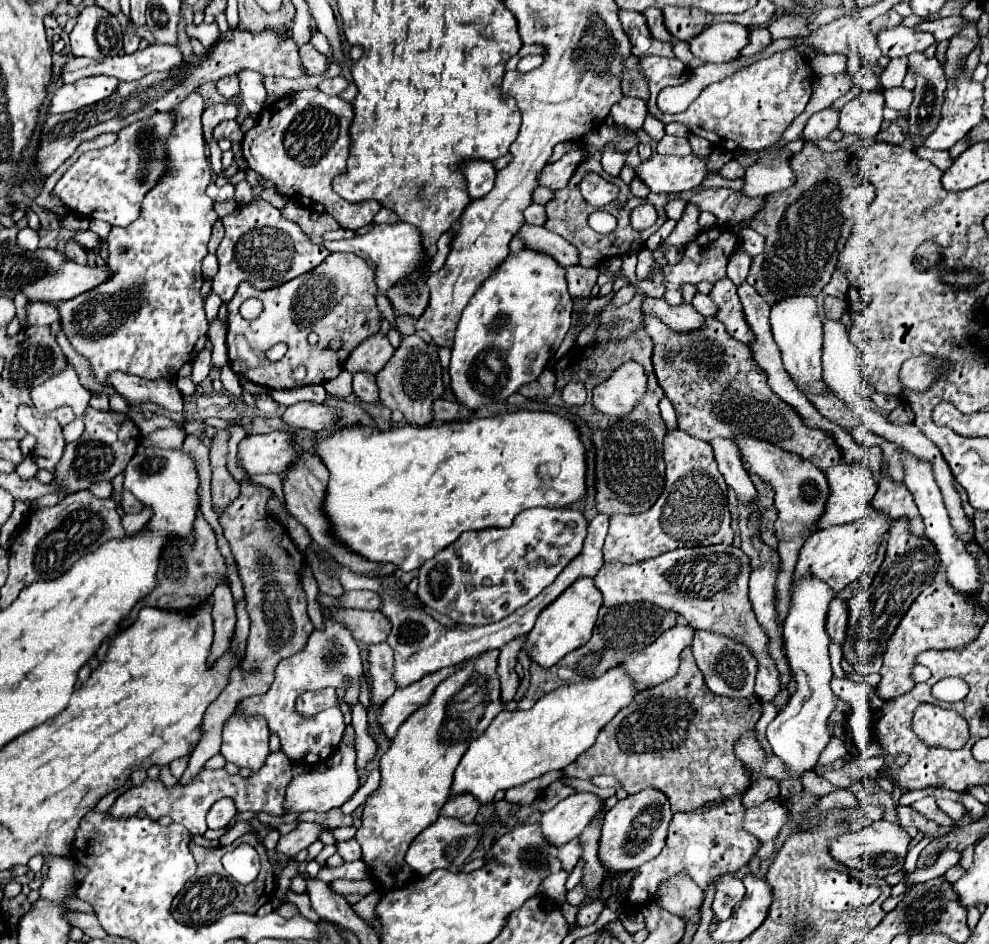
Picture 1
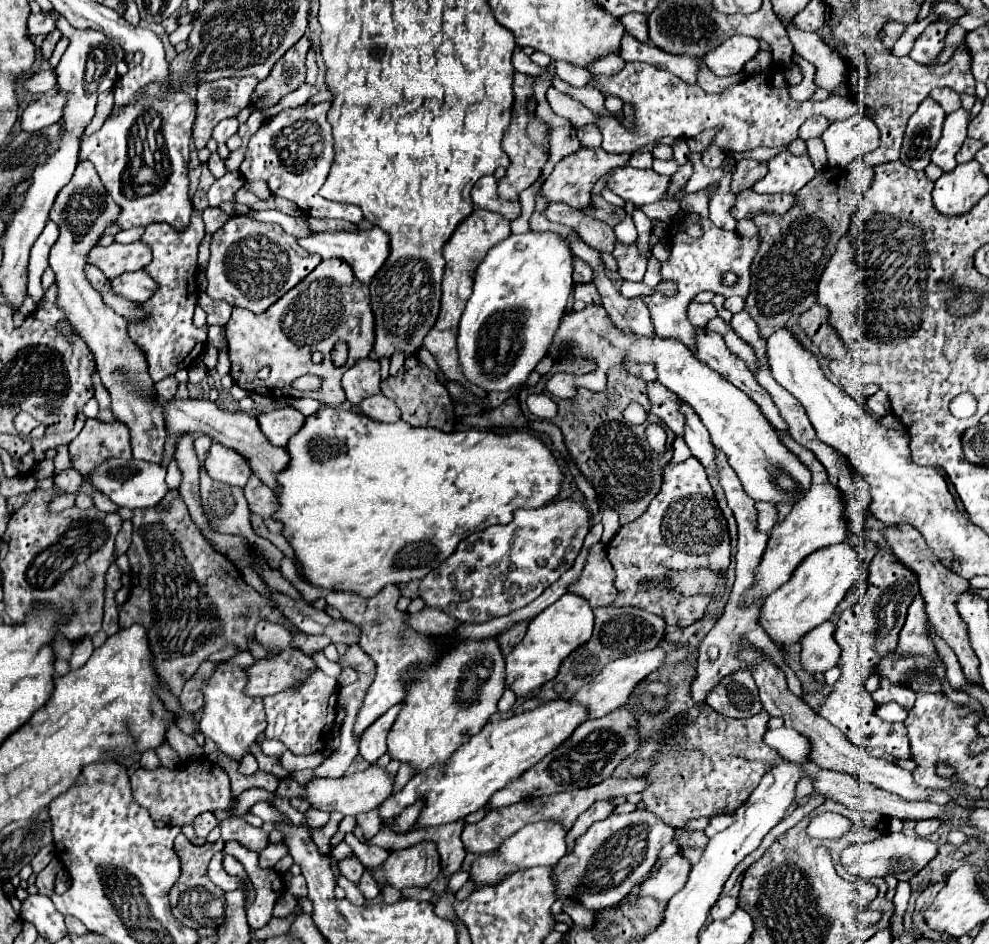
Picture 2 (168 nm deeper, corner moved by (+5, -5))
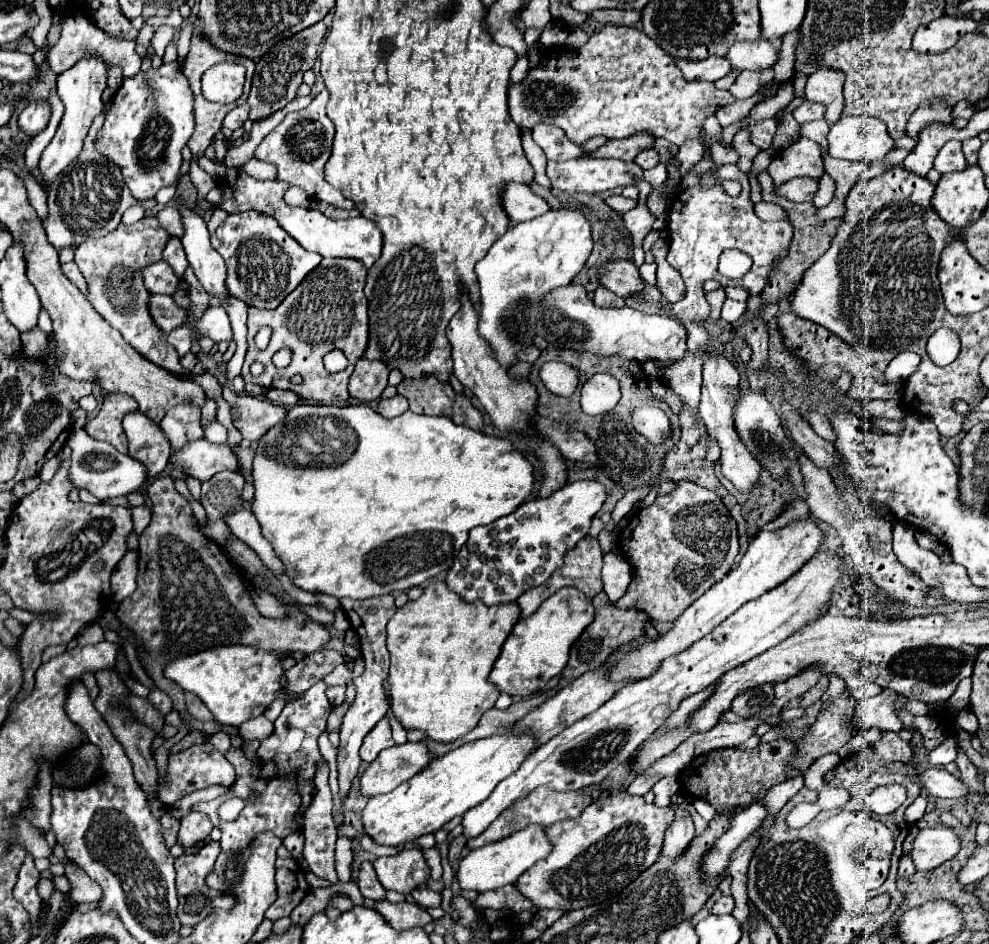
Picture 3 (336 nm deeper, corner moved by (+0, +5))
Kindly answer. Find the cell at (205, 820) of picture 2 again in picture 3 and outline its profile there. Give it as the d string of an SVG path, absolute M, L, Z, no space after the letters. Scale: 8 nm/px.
M189 812L185 818L181 818L181 828L177 842L183 846L193 846L199 840L207 840L209 832L213 830L211 820L203 812Z

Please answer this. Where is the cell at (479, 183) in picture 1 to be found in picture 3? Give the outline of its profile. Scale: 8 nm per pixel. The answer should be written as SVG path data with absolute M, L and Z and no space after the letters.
M511 182L503 186L501 204L511 224L537 218L549 210L549 204L543 198L533 194L527 184L519 184L519 182Z

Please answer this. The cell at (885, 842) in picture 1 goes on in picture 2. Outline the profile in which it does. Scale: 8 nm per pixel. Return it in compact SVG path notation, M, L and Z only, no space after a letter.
M884 834L882 838L878 838L874 842L848 846L840 854L840 862L848 874L864 878L864 880L878 878L878 876L882 878L886 874L892 874L896 880L910 880L922 868L926 868L930 864L930 860L934 860L936 854L938 854L938 846L934 842L930 842L928 838L906 836L906 834Z

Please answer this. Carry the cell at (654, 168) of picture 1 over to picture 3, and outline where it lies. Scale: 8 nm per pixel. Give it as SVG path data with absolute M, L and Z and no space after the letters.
M575 158L567 162L549 162L547 164L547 176L555 190L563 190L569 194L575 192L605 192L619 186L635 186L637 180L643 180L643 170L635 162L625 160L597 160L597 158Z

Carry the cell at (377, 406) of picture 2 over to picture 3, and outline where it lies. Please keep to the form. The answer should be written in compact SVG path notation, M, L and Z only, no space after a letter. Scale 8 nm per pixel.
M395 394L391 398L381 398L377 402L377 412L385 418L395 418L395 416L403 414L407 408L409 408L409 404L401 394Z

